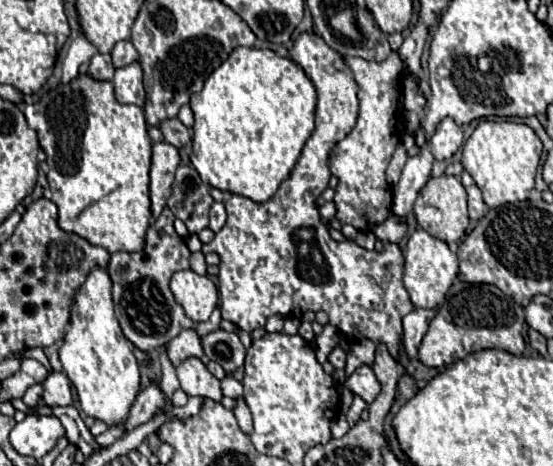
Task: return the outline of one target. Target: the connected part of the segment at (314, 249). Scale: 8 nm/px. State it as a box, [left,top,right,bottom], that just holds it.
[201,32,413,362]

